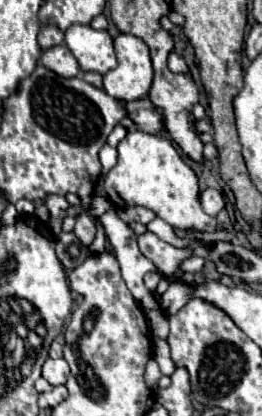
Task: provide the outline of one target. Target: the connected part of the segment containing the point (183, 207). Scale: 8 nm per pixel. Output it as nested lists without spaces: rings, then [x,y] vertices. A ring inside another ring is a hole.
[[[140,130],[128,132],[126,138],[118,144],[118,162],[106,174],[104,188],[108,200],[116,208],[144,206],[178,230],[196,230],[196,232],[216,230],[216,218],[208,216],[200,206],[196,174],[180,158],[176,148],[170,144],[170,136],[166,132],[158,136]]]

